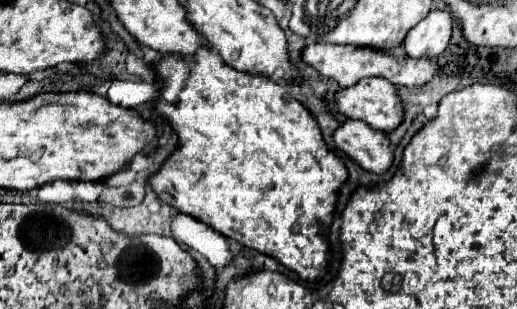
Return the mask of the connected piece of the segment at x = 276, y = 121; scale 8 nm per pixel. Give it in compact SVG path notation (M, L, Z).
M208 47L192 61L164 57L152 65L162 81L156 113L162 115L180 139L180 149L150 177L162 203L190 215L244 247L274 257L304 281L324 277L330 261L328 229L334 221L338 191L348 179L344 161L326 145L310 111L288 89L262 75L248 75L226 65Z

